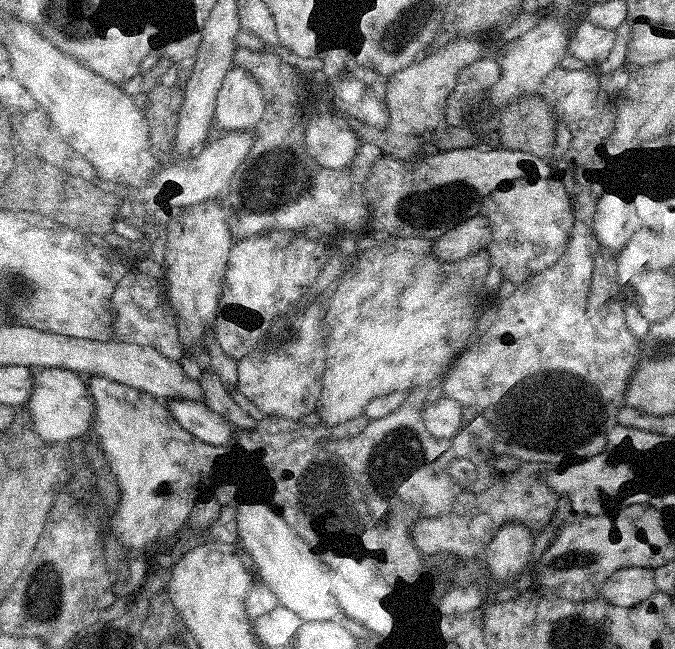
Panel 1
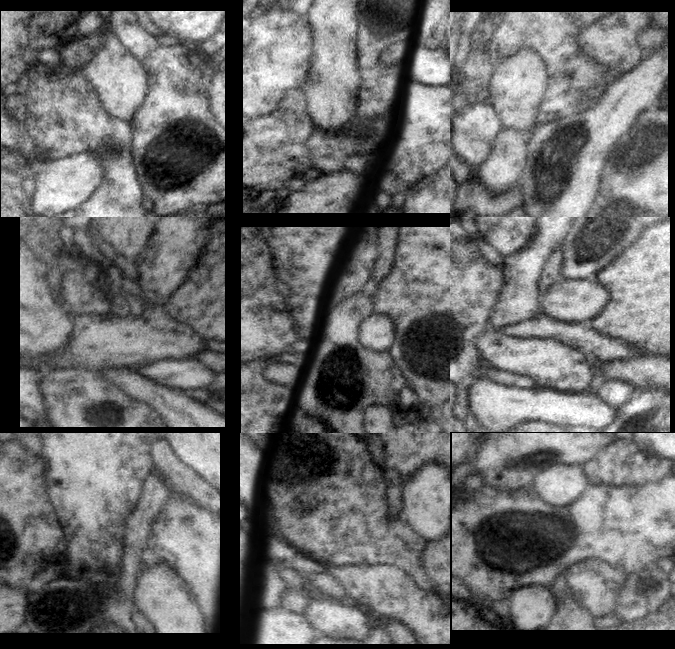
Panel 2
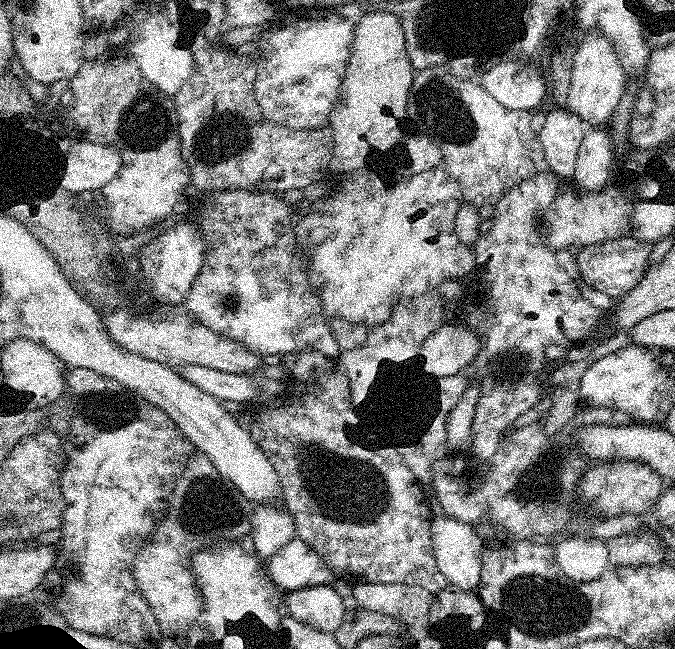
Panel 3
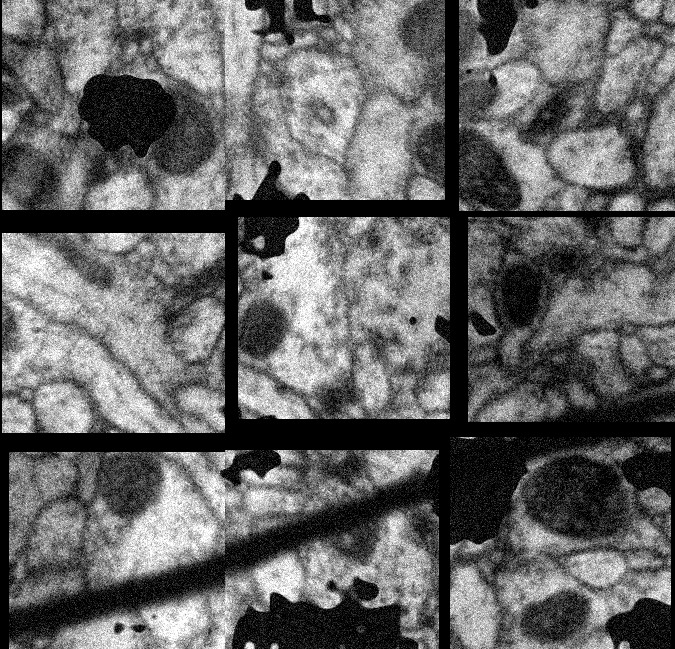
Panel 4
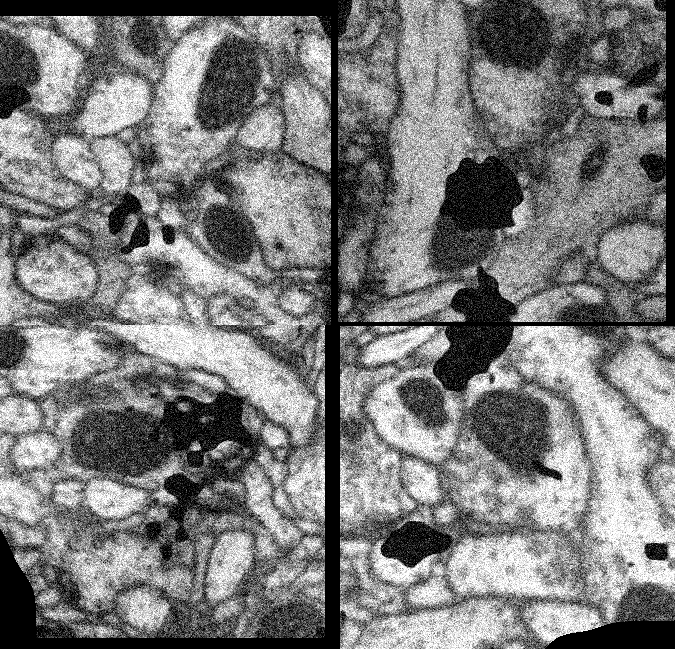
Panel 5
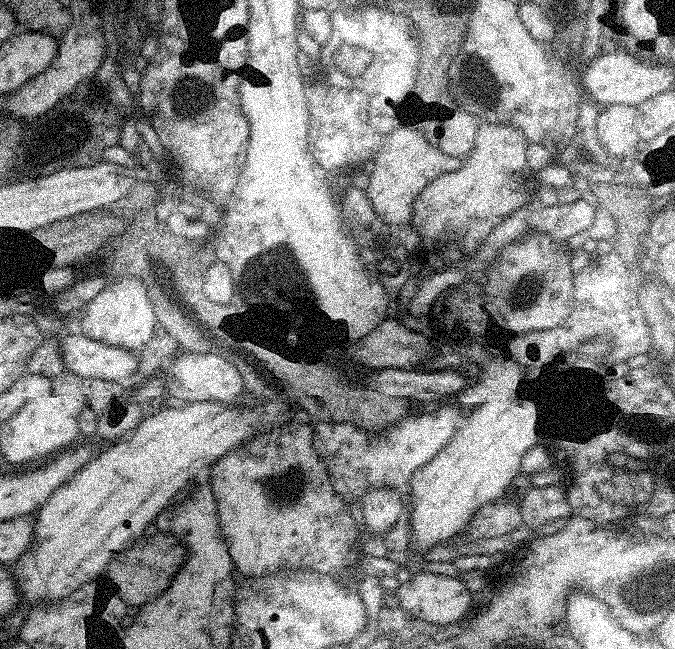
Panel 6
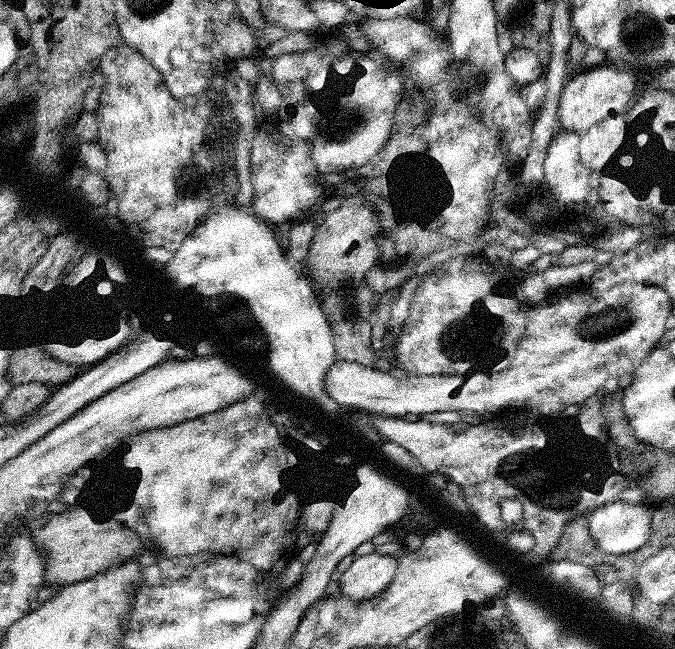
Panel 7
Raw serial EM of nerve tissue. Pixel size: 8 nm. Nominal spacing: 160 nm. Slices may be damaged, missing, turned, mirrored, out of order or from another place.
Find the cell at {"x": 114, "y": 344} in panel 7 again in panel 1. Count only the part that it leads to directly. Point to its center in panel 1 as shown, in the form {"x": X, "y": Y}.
{"x": 10, "y": 385}

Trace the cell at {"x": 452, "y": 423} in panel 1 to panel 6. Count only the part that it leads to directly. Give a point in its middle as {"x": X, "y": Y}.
{"x": 531, "y": 289}

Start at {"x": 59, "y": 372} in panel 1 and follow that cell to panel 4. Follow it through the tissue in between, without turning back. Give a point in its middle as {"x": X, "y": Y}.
{"x": 64, "y": 413}

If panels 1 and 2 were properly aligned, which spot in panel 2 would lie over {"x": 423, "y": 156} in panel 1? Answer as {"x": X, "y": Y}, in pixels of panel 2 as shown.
{"x": 340, "y": 83}

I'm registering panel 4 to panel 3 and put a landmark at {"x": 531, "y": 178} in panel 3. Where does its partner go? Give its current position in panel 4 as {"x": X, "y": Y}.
{"x": 587, "y": 256}

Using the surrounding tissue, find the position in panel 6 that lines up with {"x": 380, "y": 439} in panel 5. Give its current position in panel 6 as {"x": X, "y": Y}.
{"x": 416, "y": 480}

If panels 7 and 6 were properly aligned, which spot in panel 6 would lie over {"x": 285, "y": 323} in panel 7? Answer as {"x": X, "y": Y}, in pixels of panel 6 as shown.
{"x": 336, "y": 284}

